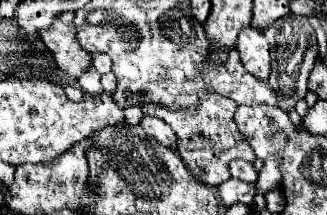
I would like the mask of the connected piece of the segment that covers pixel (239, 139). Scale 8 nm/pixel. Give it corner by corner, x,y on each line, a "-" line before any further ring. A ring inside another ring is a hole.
203,91
203,95
199,95
197,107
183,107
179,111
169,111
167,107
159,107
157,103
155,105
141,103
139,107
145,115
155,115
155,117
163,119
167,125
171,125
171,129
177,135
177,149
175,149
177,155
183,159
187,169
201,183
217,187
217,183
223,183
231,177
229,163
233,159
245,159
249,163
253,163
257,159
251,145
247,143
247,139
243,139
243,135
239,135
237,123
233,119
237,105
223,95
217,95
213,91

